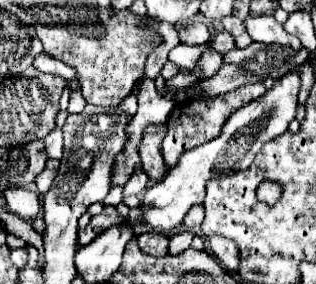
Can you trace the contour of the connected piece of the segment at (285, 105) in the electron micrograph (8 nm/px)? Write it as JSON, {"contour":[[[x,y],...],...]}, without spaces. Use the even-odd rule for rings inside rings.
{"contour":[[[296,72],[286,74],[264,96],[260,96],[258,100],[252,100],[250,104],[236,110],[228,118],[228,122],[218,138],[214,138],[202,146],[196,146],[190,152],[184,152],[180,158],[180,164],[176,168],[172,168],[164,180],[152,184],[146,190],[144,198],[142,198],[140,222],[150,224],[152,228],[162,228],[162,230],[174,228],[184,220],[190,206],[202,204],[208,180],[228,176],[238,170],[246,170],[266,142],[274,140],[276,136],[280,136],[288,130],[288,124],[296,116],[298,90],[300,90],[300,76]]]}

